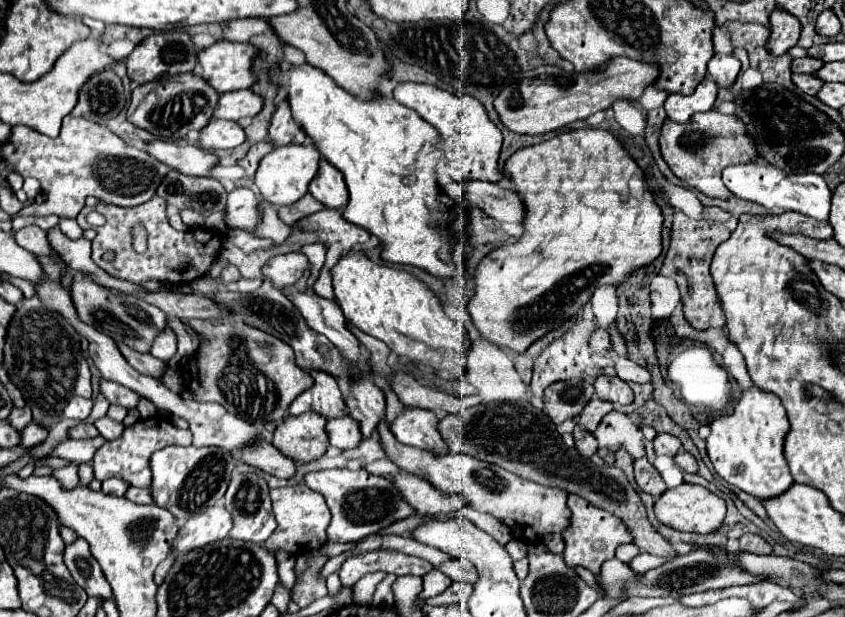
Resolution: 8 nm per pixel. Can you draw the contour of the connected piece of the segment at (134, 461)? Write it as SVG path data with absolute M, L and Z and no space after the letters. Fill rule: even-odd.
M155 415L155 417L149 417L149 421L141 419L135 425L127 427L119 439L105 441L97 449L95 459L93 459L95 479L105 481L109 477L117 477L117 479L123 479L125 483L129 483L133 487L147 487L147 485L151 485L149 457L167 445L191 445L191 441L193 441L191 431L189 429L185 429L185 431L177 429L167 417Z

